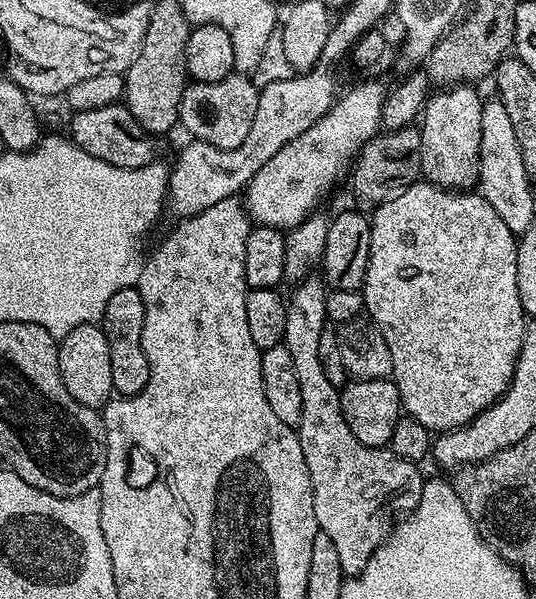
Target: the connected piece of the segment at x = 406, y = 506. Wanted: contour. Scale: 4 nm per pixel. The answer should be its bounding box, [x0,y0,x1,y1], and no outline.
[284,278,423,578]

